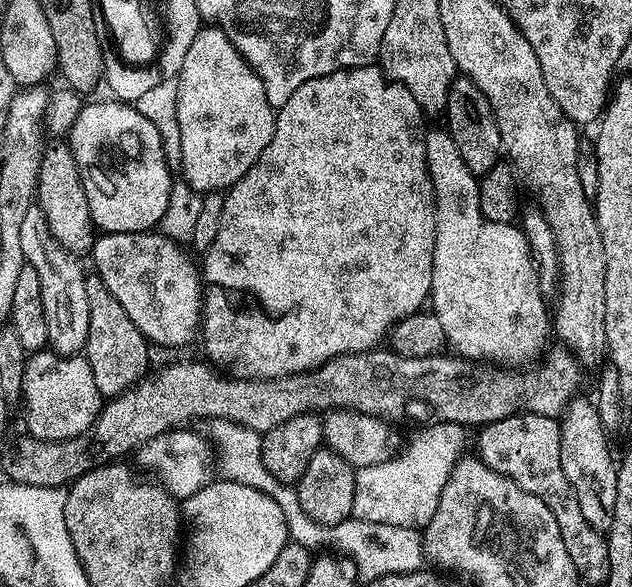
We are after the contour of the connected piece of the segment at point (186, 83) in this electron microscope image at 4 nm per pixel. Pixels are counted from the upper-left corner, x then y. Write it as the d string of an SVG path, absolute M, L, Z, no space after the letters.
M218 27L200 28L197 35L190 37L182 50L179 63L179 73L177 72L177 127L181 127L181 151L179 152L178 168L183 169L182 180L186 181L187 186L194 189L196 193L200 195L207 193L222 194L232 185L235 185L237 179L241 179L241 175L245 175L245 171L249 171L249 167L253 167L253 163L257 163L261 151L265 147L269 147L269 139L273 139L273 131L275 130L276 110L272 109L269 99L265 95L265 83L261 83L261 79L255 74L253 67L249 67L249 63L239 54L237 47L233 47L229 35L225 35L225 31L221 31Z

